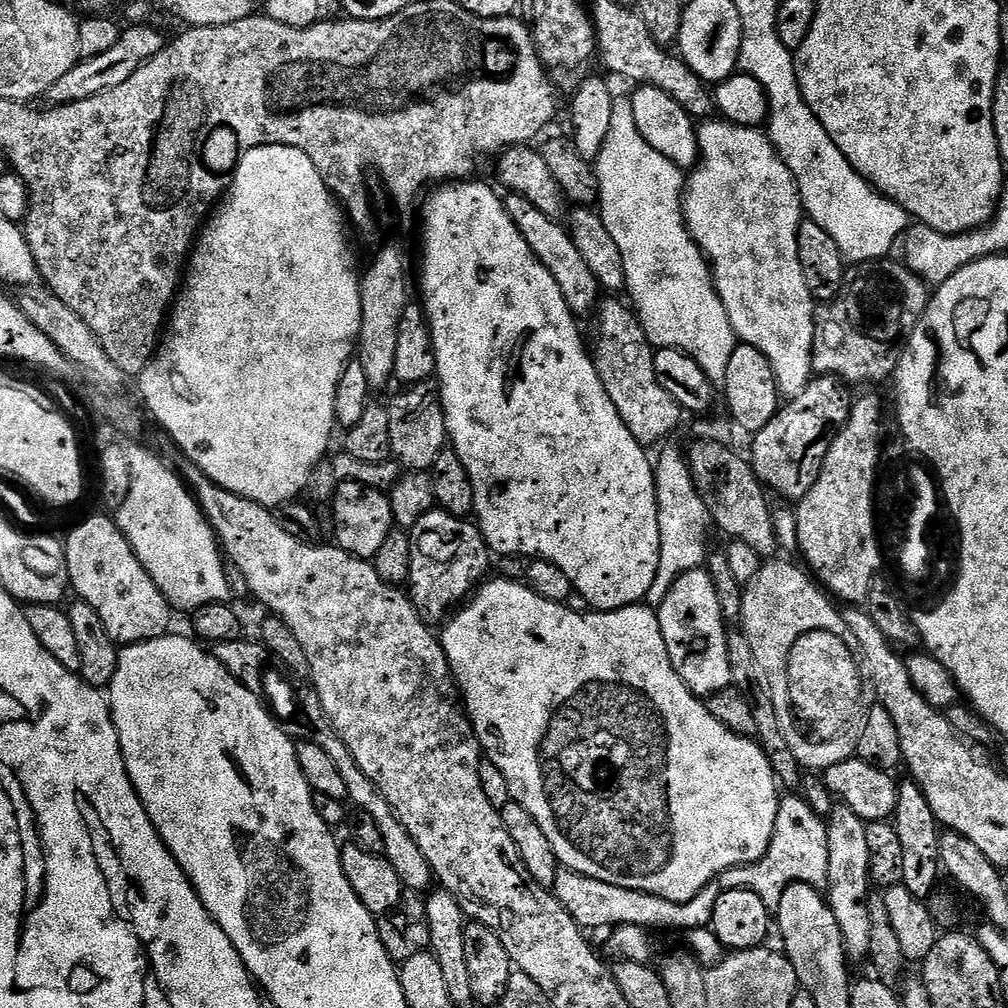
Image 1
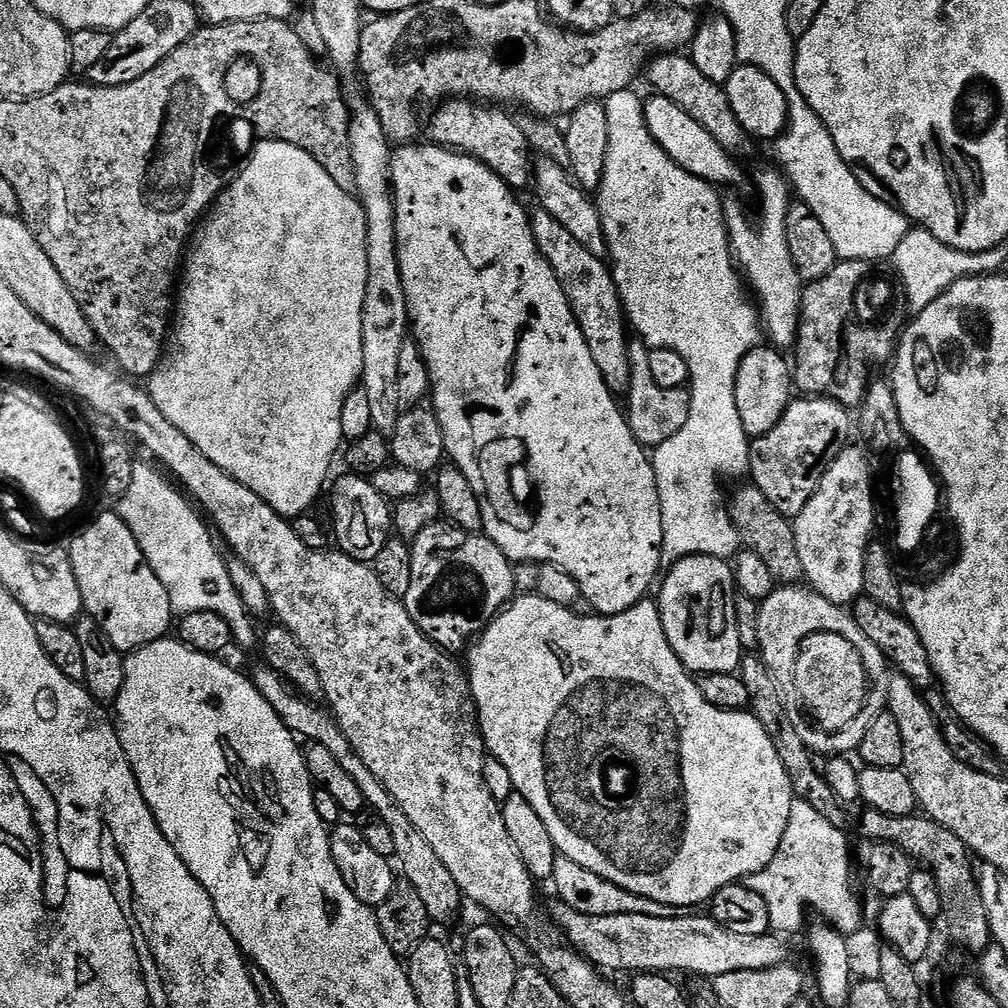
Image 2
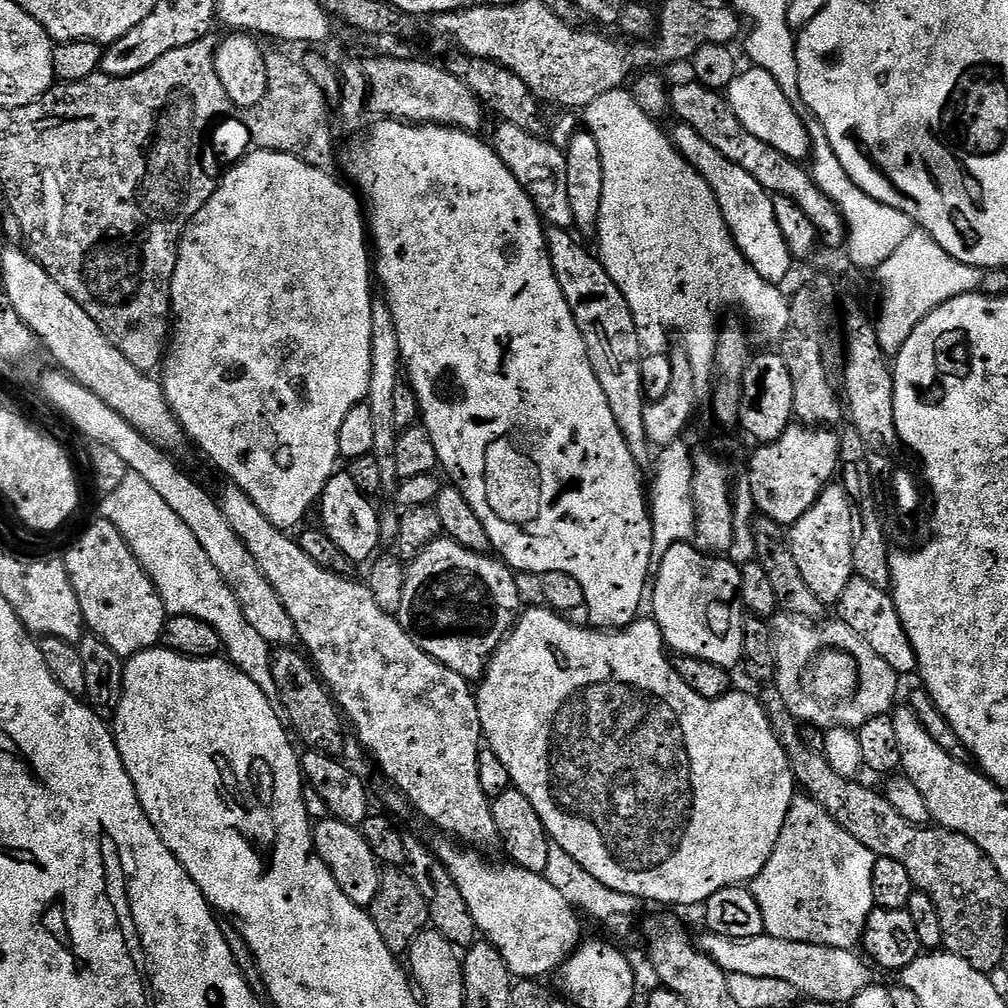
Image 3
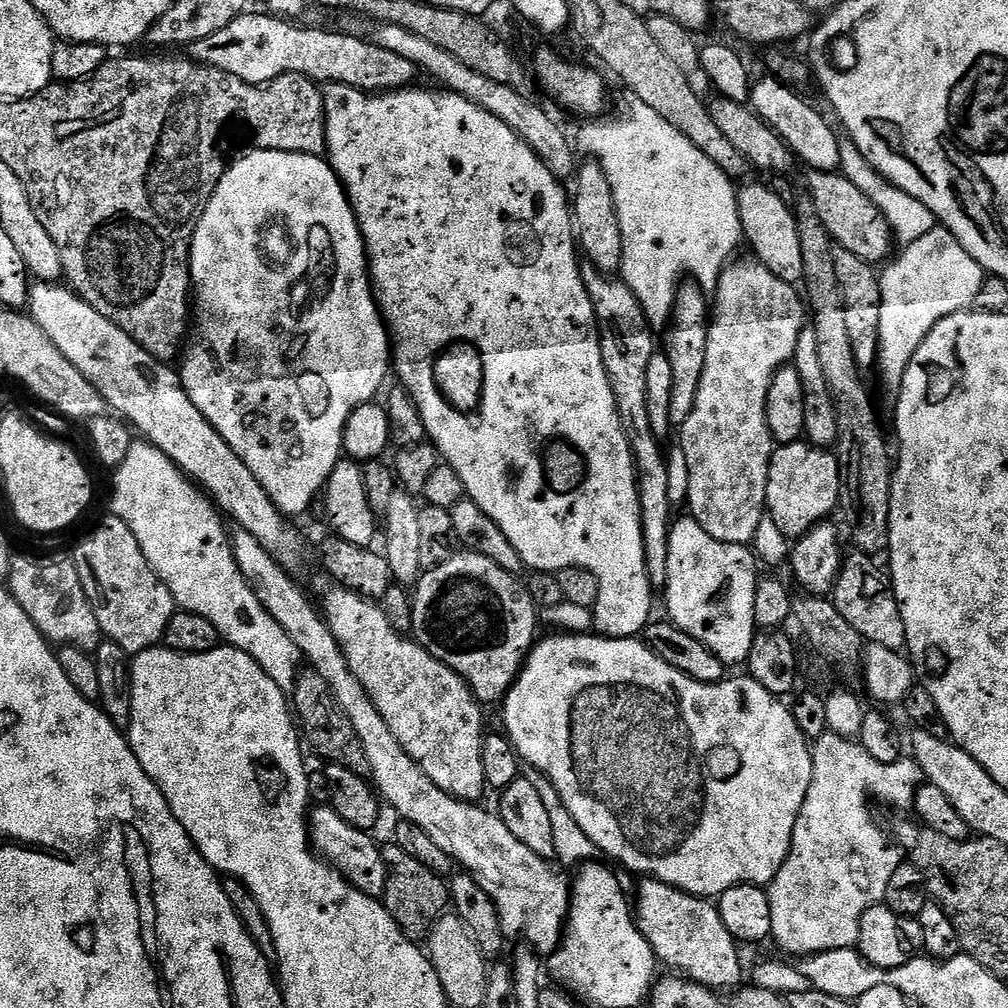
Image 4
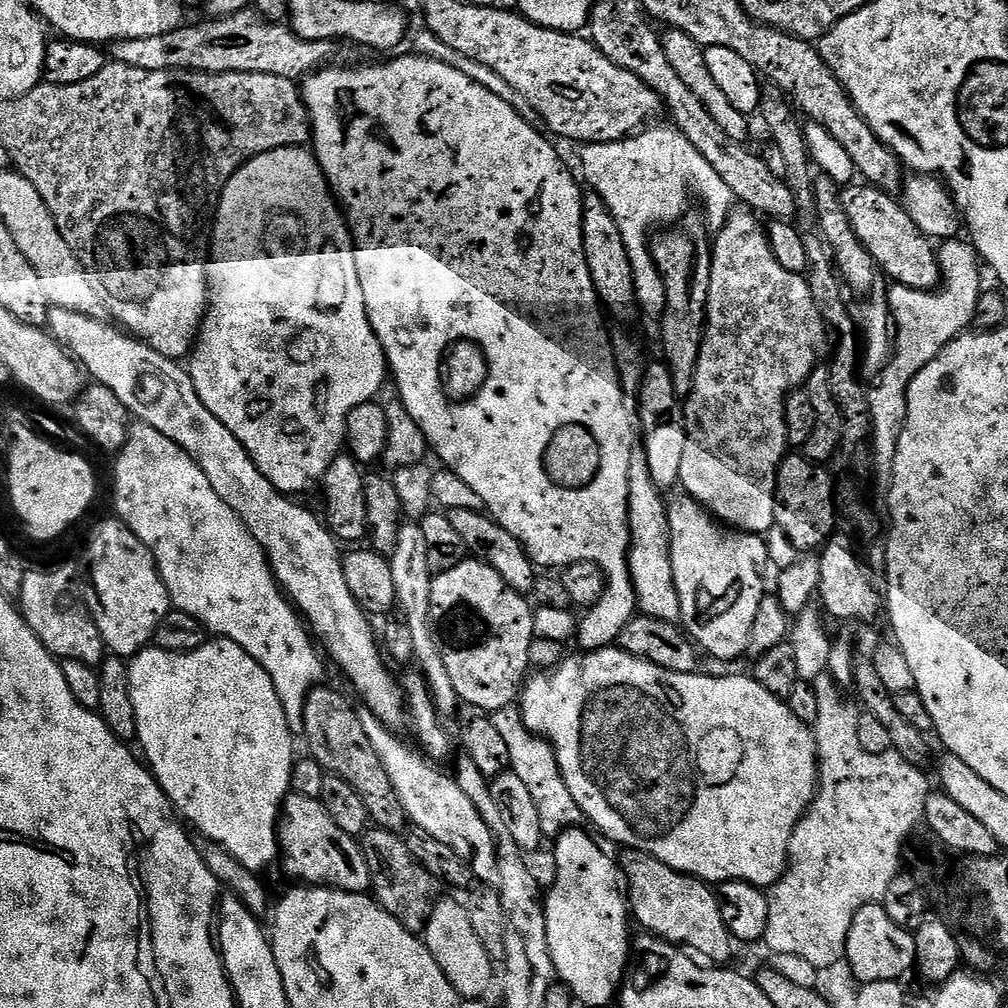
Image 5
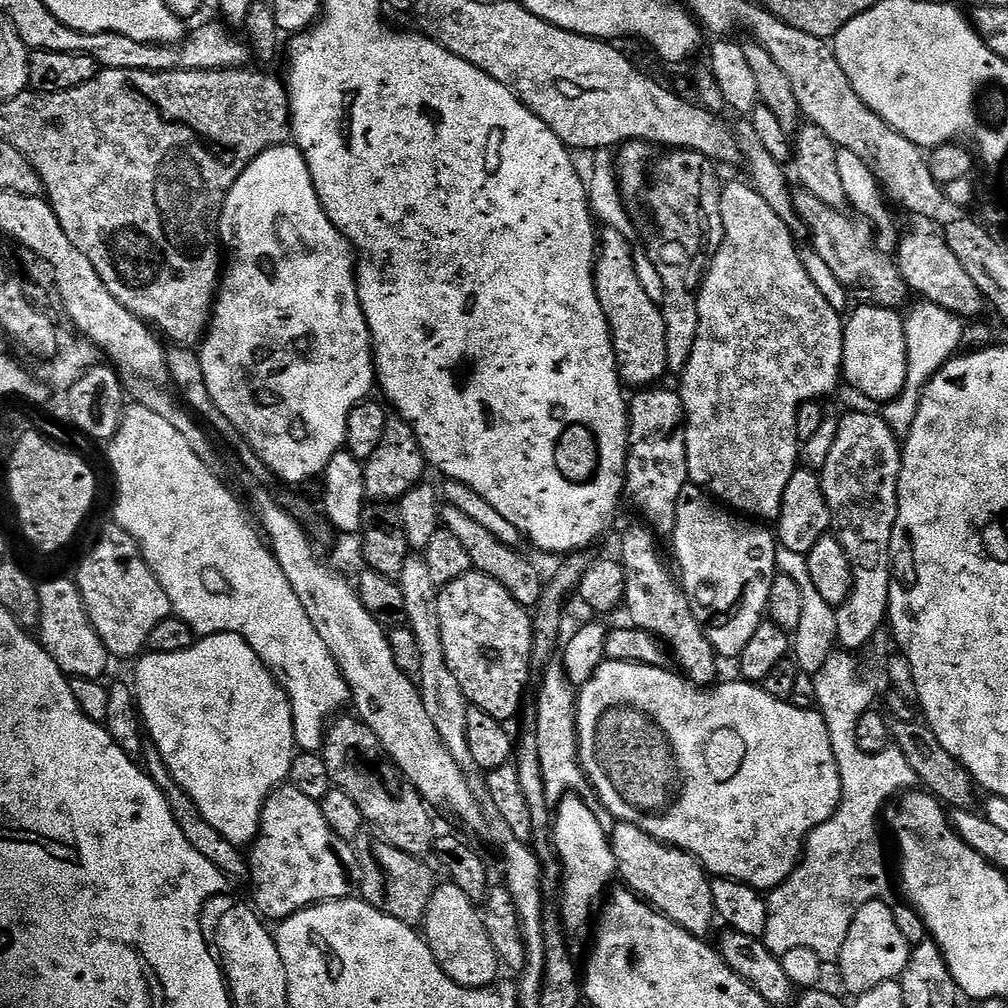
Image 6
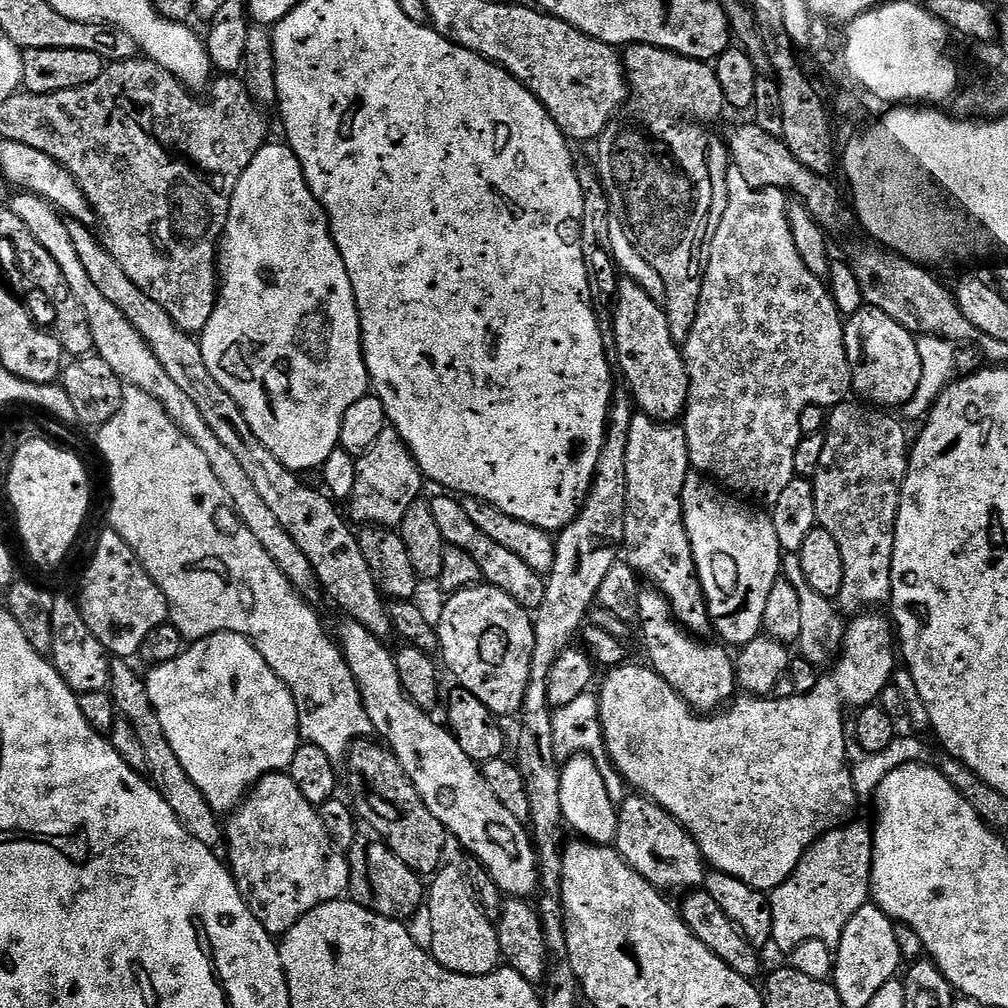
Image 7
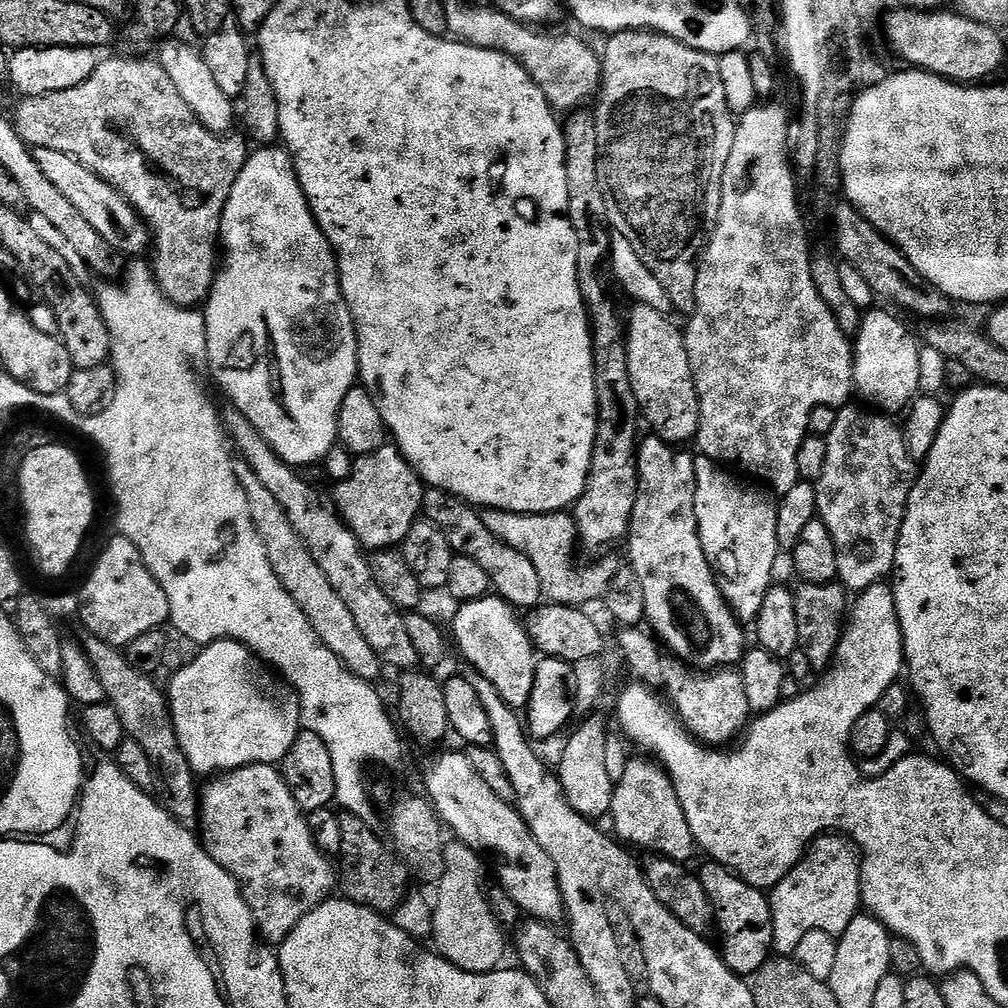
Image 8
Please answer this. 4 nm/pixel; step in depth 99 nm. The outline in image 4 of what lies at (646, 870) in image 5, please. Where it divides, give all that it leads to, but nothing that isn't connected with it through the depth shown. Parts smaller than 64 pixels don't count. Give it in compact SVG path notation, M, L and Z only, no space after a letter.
M648 878L643 883L644 897L640 900L640 909L635 909L634 916L640 922L648 918L645 936L657 959L663 965L666 963L682 971L679 973L704 987L713 990L739 987L742 982L739 945L726 930L719 909L712 906L710 910L684 910L685 893L660 880Z

